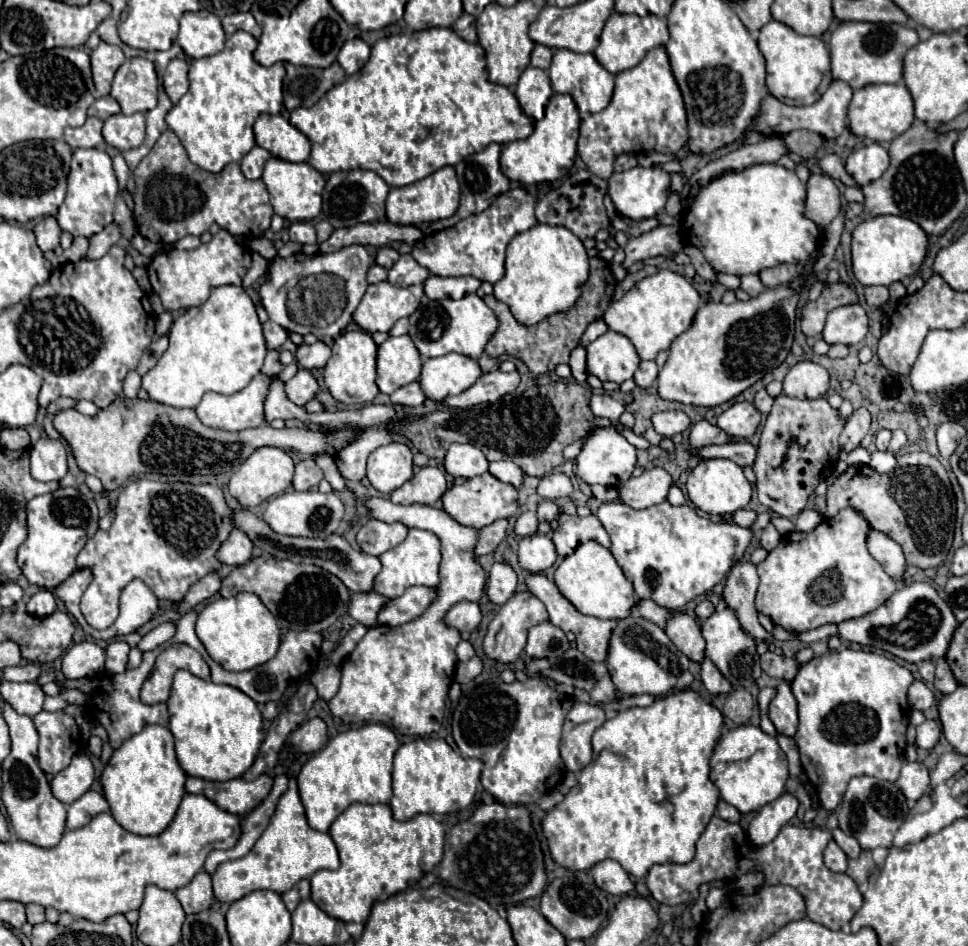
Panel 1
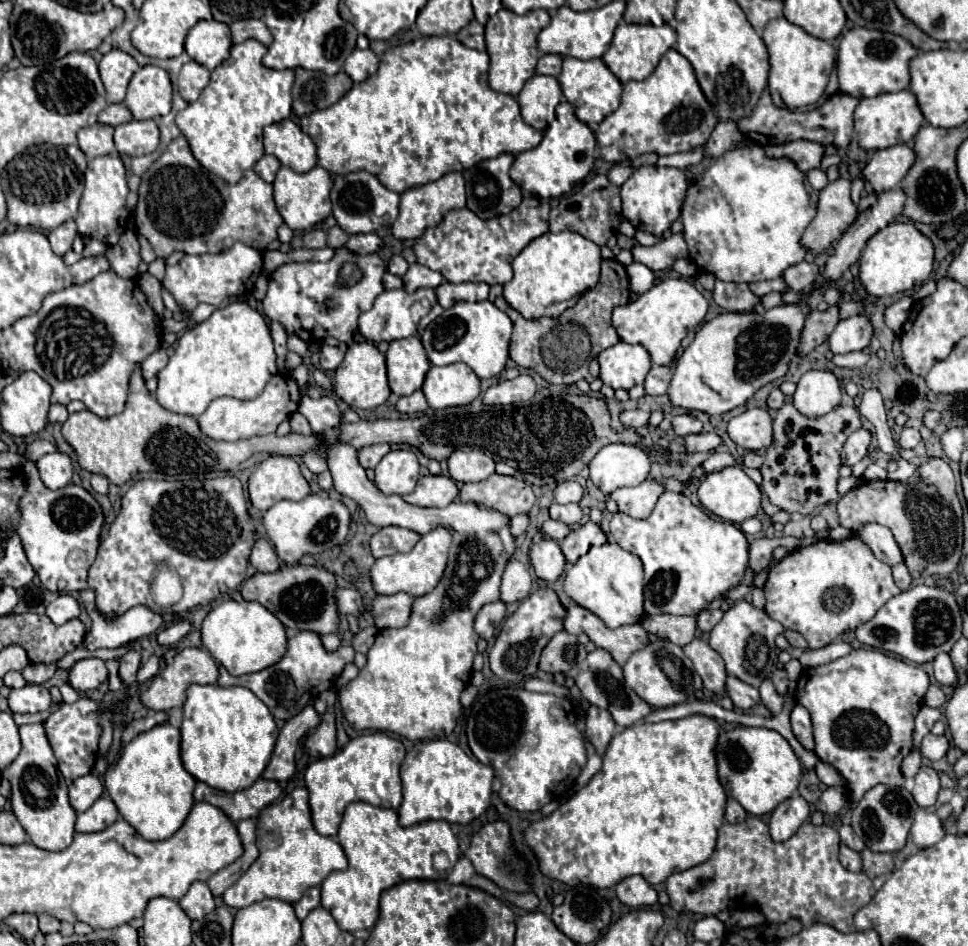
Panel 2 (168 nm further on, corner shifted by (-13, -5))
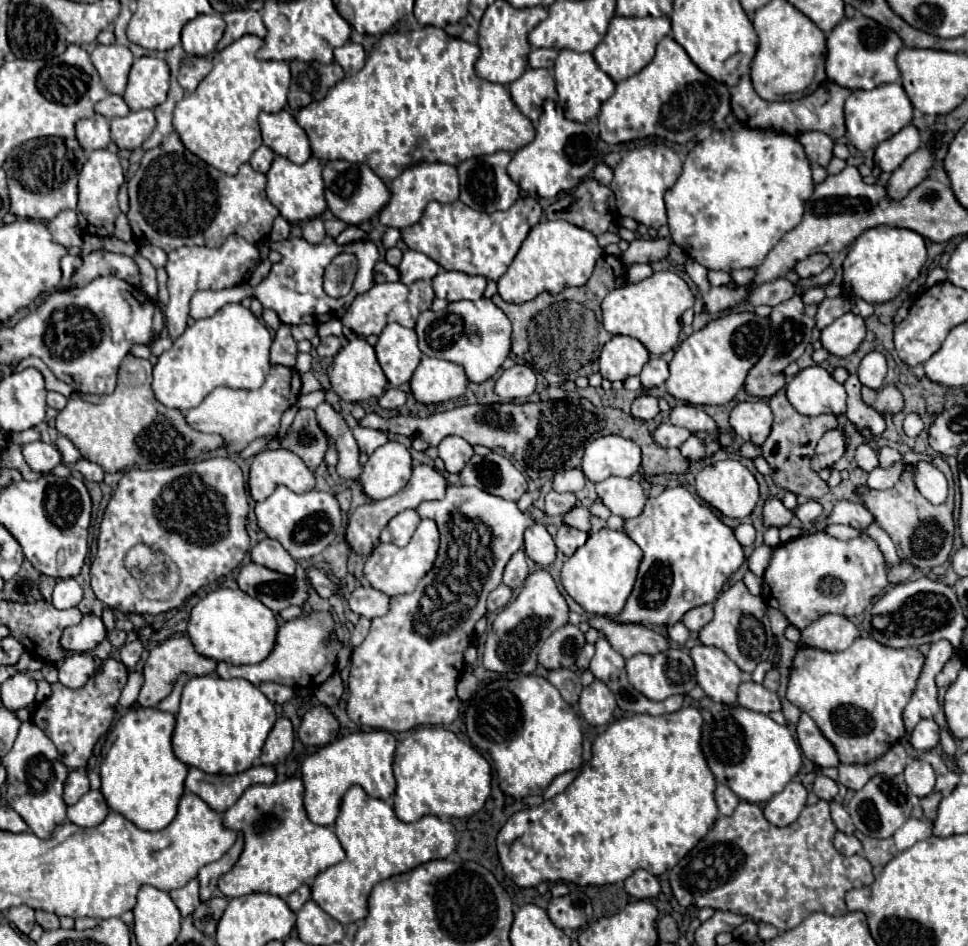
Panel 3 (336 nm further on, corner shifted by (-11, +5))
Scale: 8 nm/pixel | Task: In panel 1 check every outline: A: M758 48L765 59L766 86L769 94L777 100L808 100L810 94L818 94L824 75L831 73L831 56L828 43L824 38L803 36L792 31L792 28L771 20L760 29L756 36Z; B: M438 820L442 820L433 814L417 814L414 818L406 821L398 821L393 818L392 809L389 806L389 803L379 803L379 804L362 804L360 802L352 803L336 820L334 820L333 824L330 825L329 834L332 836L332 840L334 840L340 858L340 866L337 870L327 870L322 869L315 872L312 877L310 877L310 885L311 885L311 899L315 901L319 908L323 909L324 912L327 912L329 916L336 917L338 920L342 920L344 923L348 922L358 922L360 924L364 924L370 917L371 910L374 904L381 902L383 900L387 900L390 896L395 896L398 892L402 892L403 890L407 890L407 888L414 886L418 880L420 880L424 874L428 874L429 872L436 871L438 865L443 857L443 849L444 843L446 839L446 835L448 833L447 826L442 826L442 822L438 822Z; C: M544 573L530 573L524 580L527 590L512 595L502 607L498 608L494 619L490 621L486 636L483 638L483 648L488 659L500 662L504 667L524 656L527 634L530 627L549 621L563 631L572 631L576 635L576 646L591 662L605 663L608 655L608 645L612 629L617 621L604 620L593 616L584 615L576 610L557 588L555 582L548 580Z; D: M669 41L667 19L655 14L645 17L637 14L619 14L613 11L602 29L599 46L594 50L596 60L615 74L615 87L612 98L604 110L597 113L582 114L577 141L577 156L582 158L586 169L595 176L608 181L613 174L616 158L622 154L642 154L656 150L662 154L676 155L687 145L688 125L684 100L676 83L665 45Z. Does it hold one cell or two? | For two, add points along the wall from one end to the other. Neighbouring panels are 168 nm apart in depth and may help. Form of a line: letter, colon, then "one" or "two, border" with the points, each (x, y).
A: one
B: one
C: two, border (527, 590), (531, 591), (543, 603), (549, 620)
D: two, border (664, 47), (660, 45), (651, 48), (635, 65), (618, 71), (615, 74)

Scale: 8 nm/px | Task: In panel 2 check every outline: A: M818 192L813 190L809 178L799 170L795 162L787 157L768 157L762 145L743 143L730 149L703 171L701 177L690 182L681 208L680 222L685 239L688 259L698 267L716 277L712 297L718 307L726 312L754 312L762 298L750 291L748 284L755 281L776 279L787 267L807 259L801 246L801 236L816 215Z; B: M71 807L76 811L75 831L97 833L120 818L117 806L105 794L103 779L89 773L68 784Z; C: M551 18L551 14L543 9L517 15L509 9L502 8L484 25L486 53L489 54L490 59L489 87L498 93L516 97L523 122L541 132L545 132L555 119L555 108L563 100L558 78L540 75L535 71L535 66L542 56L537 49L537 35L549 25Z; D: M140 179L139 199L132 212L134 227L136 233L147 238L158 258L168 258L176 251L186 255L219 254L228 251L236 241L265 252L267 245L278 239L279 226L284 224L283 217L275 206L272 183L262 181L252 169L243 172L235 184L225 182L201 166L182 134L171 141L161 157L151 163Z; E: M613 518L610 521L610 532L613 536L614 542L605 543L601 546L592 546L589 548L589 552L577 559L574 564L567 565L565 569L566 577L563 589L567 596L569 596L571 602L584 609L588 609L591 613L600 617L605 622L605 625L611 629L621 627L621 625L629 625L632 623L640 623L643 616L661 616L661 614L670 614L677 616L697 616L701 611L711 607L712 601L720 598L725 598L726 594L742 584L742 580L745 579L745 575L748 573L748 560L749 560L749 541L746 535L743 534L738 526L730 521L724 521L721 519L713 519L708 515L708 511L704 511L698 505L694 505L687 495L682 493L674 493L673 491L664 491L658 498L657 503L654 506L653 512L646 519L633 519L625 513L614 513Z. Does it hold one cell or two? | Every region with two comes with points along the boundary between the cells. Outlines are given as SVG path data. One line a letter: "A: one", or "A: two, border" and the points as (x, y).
A: two, border (716, 280), (745, 282), (747, 284)
B: two, border (105, 794), (99, 796), (85, 810), (76, 814)
C: two, border (535, 71), (524, 84), (516, 96)
D: one
E: two, border (613, 542), (632, 552), (642, 563), (643, 610), (646, 614)

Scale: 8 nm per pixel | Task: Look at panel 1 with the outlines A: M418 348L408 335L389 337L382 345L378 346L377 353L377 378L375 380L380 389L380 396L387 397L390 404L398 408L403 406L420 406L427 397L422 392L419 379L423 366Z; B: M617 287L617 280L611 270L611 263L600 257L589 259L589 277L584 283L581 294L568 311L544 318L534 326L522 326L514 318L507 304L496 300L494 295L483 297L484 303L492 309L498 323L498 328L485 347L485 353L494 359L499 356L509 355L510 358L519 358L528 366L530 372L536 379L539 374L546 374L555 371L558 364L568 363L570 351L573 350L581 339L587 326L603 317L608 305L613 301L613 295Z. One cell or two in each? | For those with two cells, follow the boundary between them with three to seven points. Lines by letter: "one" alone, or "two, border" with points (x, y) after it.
A: two, border (418, 381), (412, 381), (398, 387), (387, 397)
B: one

